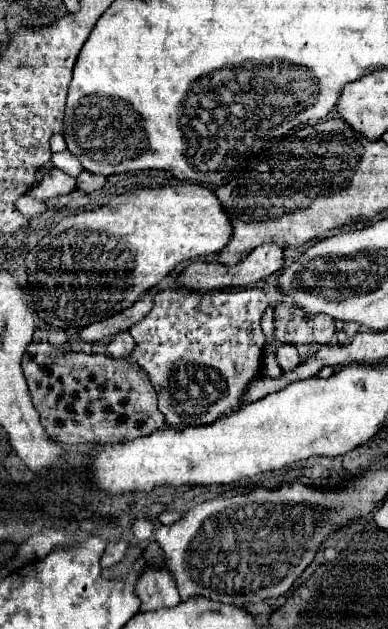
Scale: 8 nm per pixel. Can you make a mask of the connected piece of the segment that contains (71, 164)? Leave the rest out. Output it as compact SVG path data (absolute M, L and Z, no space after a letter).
M64 150L64 152L60 152L60 154L54 154L52 156L52 164L58 168L58 170L62 170L62 172L66 172L68 176L78 176L84 168L80 166L80 162L78 162L78 158L70 152L70 150Z

